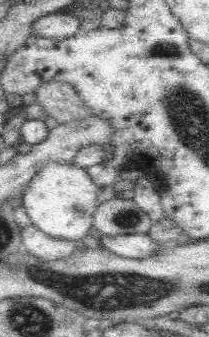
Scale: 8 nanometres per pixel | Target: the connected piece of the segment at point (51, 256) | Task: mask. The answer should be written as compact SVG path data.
M34 224L21 231L21 244L23 250L40 260L60 260L72 256L72 252L80 245L76 240L52 238Z

